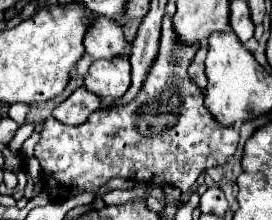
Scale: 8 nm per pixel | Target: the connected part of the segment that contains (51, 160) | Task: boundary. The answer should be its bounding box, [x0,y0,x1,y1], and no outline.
[35,16,239,204]

